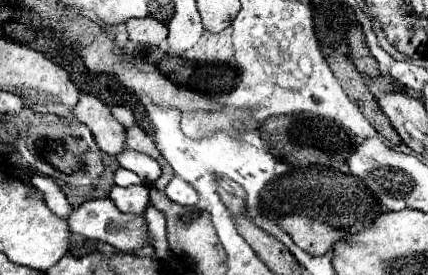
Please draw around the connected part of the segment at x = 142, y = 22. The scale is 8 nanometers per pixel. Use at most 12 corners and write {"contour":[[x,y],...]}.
{"contour":[[153,17],[127,19],[129,39],[159,45],[167,25]]}

